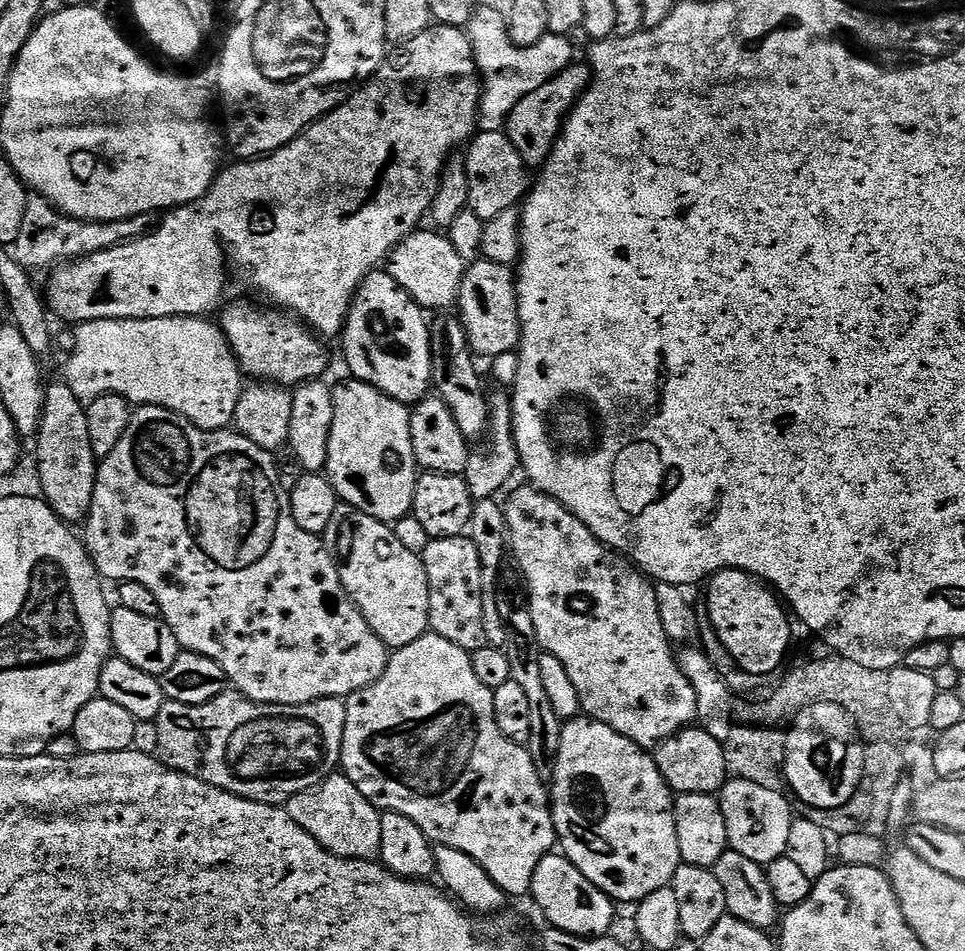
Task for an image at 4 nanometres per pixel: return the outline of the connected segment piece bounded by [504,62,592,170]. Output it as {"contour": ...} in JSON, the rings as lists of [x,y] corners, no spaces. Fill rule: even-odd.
{"contour":[[[585,63],[570,64],[550,82],[544,83],[533,93],[522,98],[508,115],[504,133],[530,170],[541,169],[547,163],[569,112],[575,108],[577,101],[591,84],[591,73],[591,67]]]}

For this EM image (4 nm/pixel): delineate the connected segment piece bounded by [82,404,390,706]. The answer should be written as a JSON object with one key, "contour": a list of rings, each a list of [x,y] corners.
{"contour":[[[145,404],[133,411],[130,426],[126,426],[126,434],[122,434],[122,442],[118,442],[118,446],[114,446],[114,450],[99,461],[94,498],[82,531],[88,556],[101,577],[105,581],[138,582],[146,586],[146,590],[158,598],[160,616],[168,623],[170,630],[174,630],[174,638],[178,638],[181,649],[197,652],[218,662],[218,666],[222,666],[228,675],[229,685],[255,704],[298,706],[326,698],[347,698],[353,692],[378,682],[386,670],[390,655],[388,645],[378,638],[378,634],[374,634],[374,630],[370,630],[366,618],[362,618],[358,606],[346,594],[340,581],[337,557],[328,552],[320,536],[302,530],[302,526],[294,522],[288,494],[278,483],[275,455],[262,450],[262,446],[254,446],[250,438],[235,430],[207,432],[162,406]]]}

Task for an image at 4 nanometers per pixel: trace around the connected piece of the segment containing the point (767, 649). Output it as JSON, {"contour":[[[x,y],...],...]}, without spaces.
{"contour":[[[733,568],[716,573],[707,581],[706,587],[708,617],[718,638],[722,638],[722,648],[730,650],[730,658],[734,658],[738,667],[750,674],[765,676],[771,672],[780,672],[789,655],[792,628],[788,625],[789,613],[777,593],[749,572],[739,572]]]}

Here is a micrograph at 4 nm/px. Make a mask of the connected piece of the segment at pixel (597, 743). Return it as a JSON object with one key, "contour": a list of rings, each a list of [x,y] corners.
{"contour":[[[583,714],[577,716],[574,720],[567,721],[561,727],[561,741],[558,744],[556,764],[553,766],[553,778],[550,783],[550,803],[559,851],[571,864],[578,866],[578,870],[582,870],[582,874],[586,874],[586,878],[590,878],[590,882],[594,882],[594,886],[598,886],[598,890],[605,892],[617,905],[629,904],[629,906],[635,906],[650,894],[654,894],[654,890],[662,890],[671,885],[674,874],[682,862],[678,850],[674,793],[662,778],[655,759],[647,751],[641,750],[630,738],[618,734],[618,730],[610,730],[610,726]]]}

